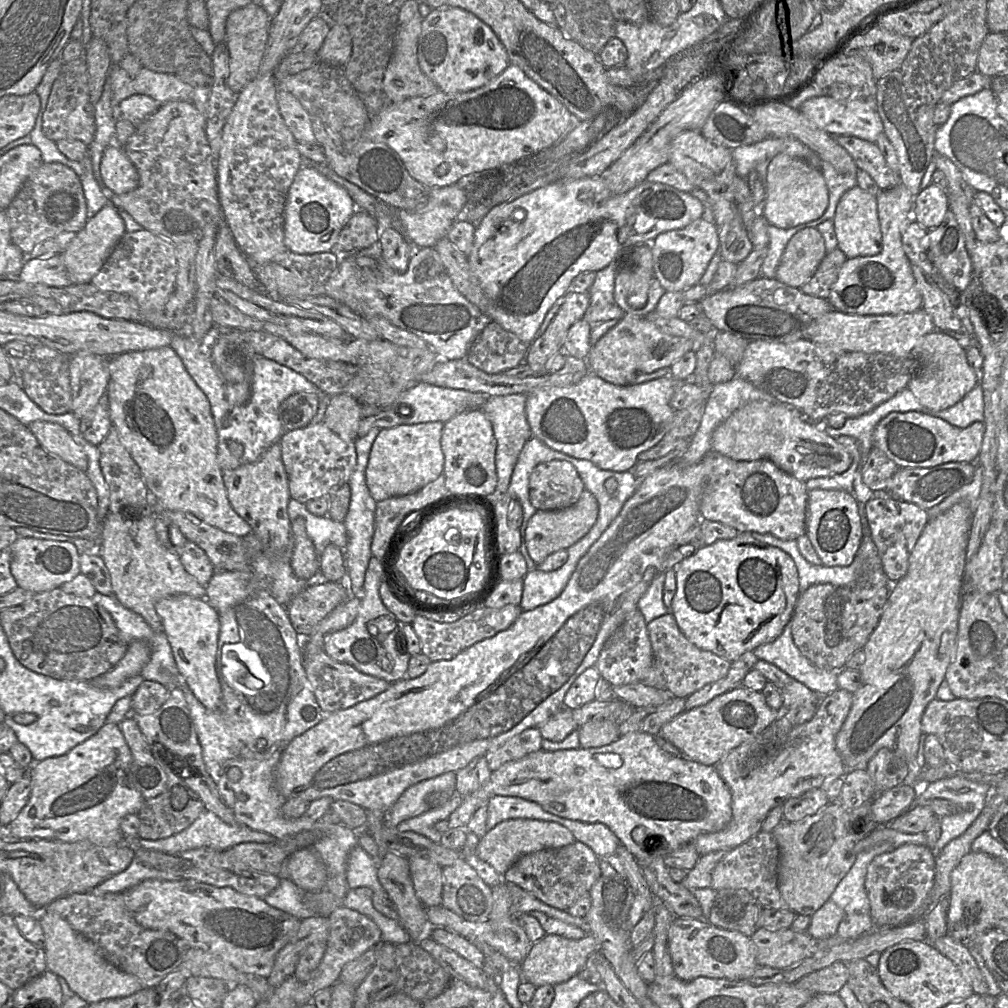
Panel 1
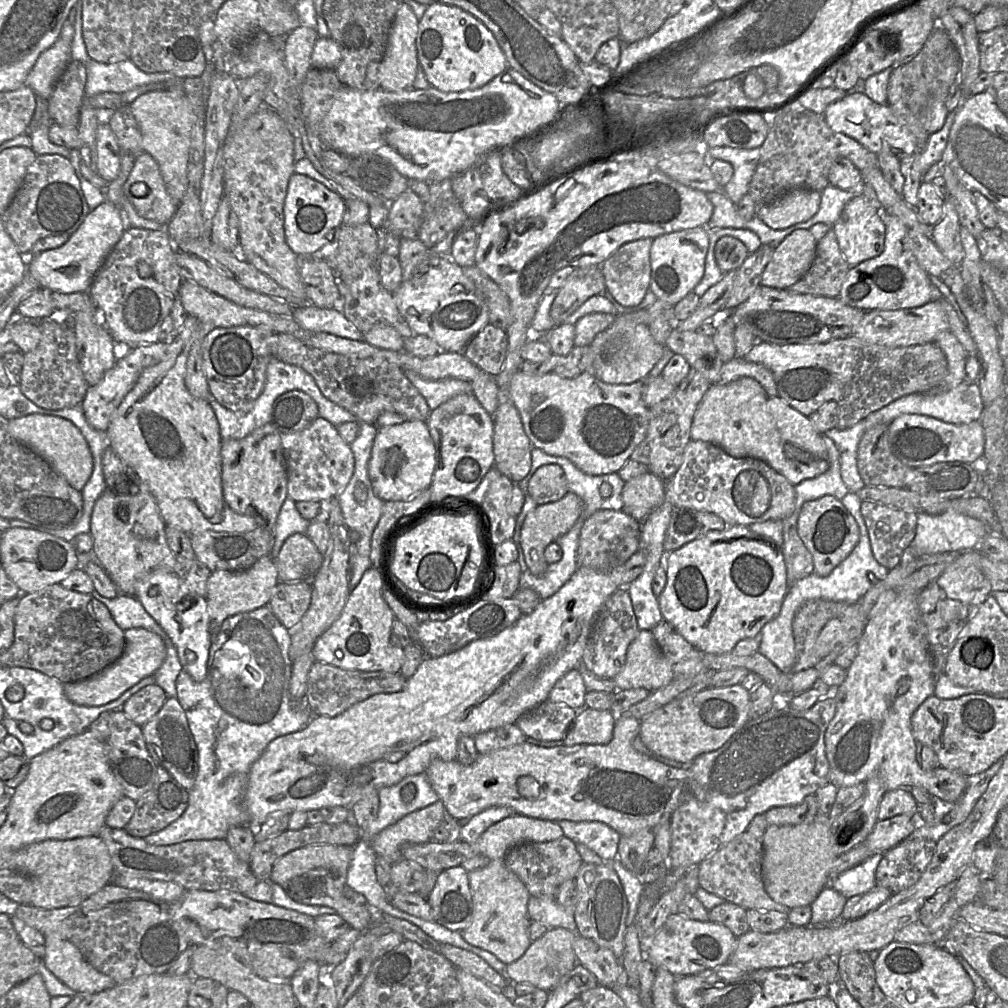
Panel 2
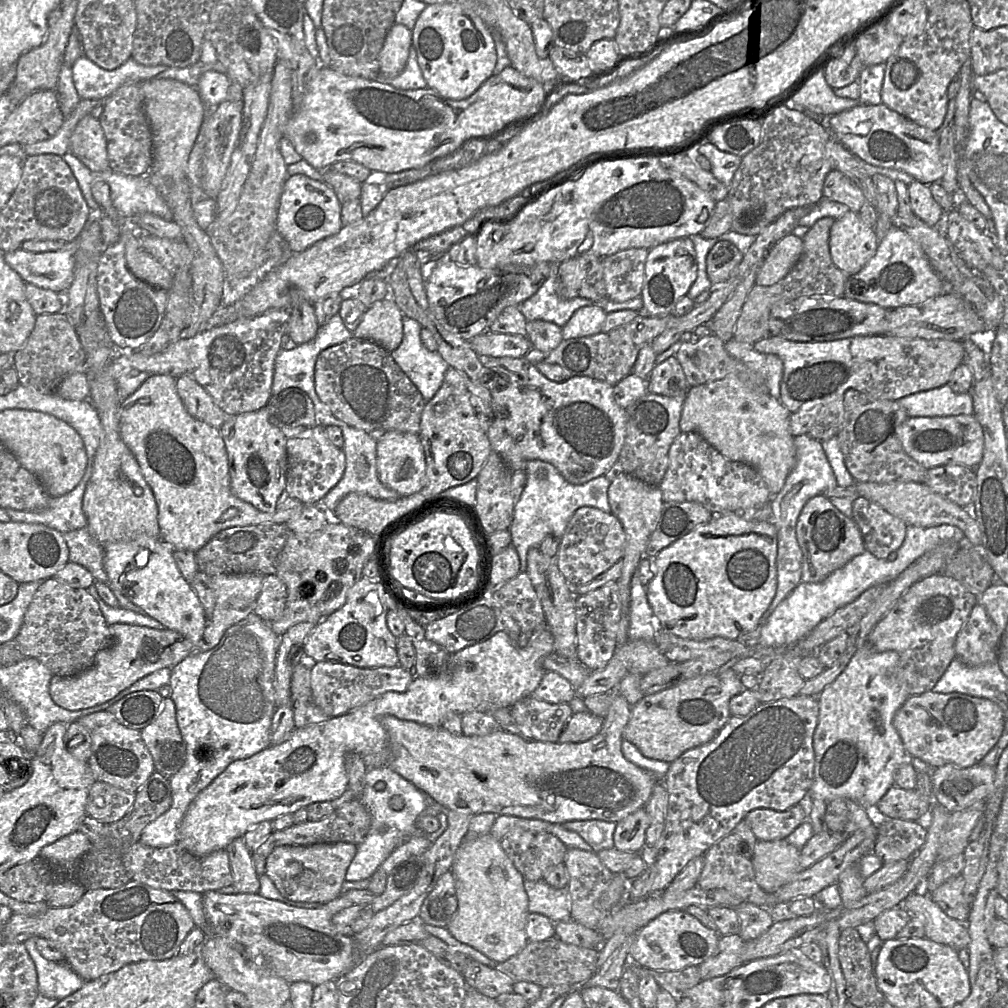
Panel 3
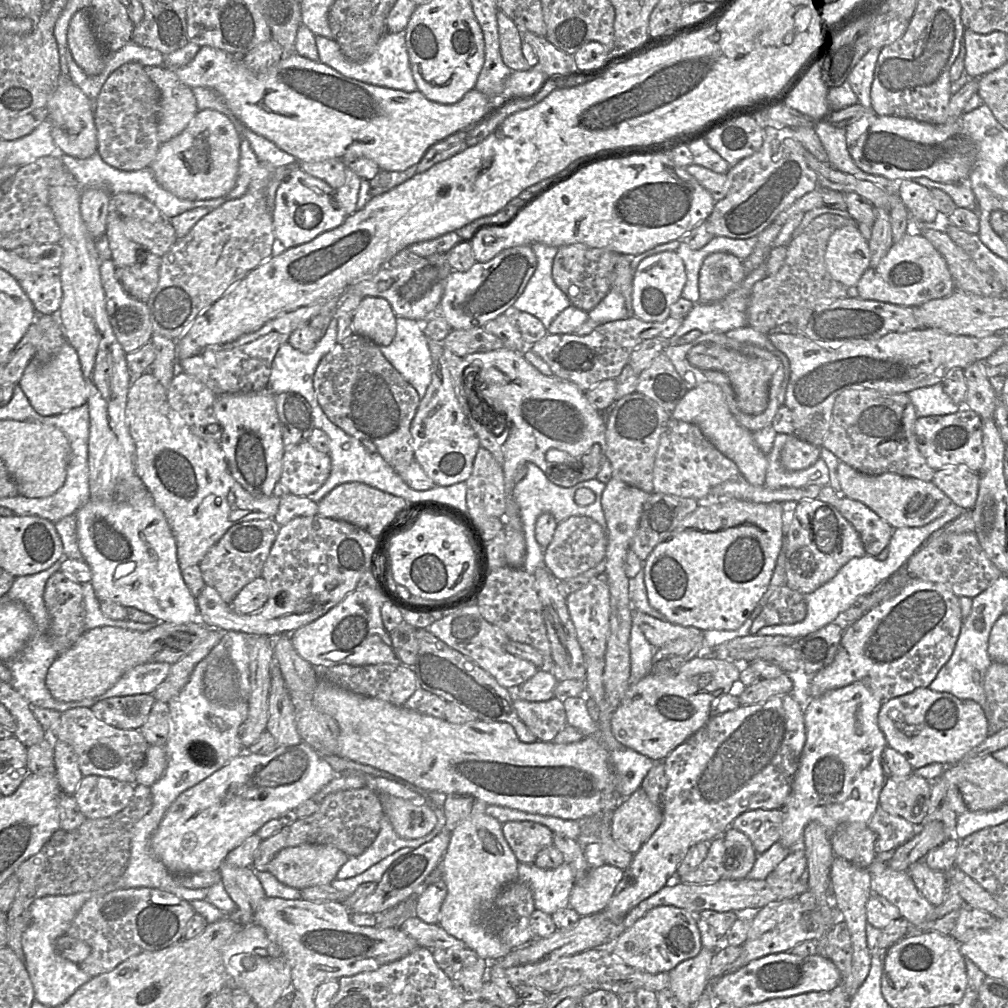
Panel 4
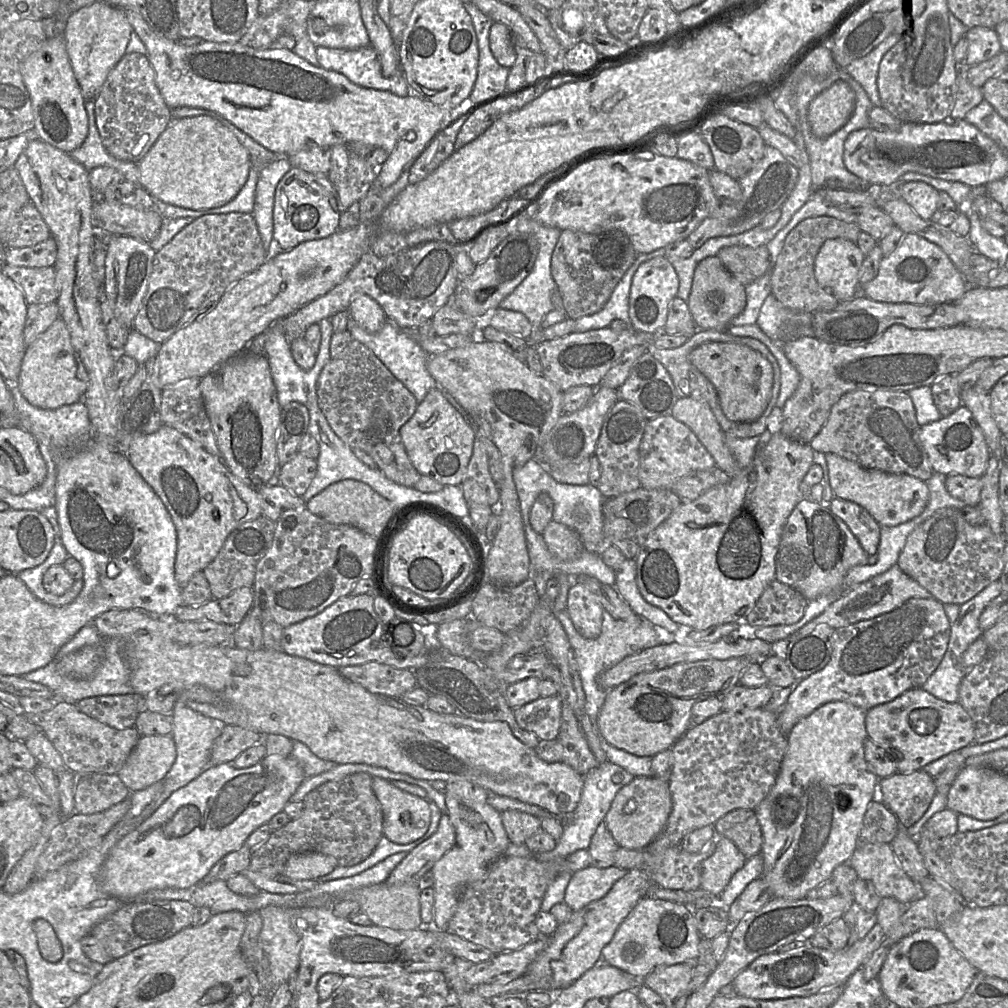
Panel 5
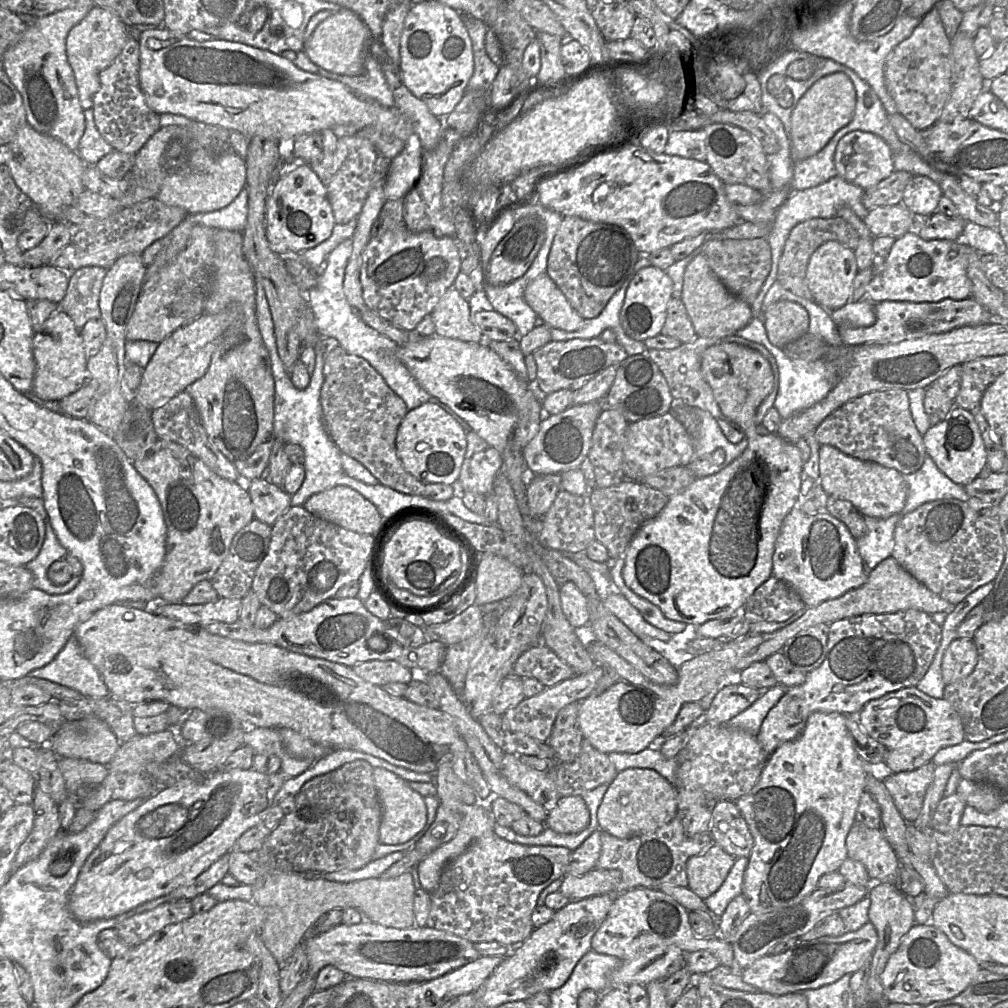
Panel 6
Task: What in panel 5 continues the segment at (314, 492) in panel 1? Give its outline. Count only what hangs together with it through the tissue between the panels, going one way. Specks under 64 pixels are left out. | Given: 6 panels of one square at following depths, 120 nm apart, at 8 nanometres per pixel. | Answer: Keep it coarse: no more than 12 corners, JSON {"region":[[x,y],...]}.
{"region":[[297,452],[280,466],[279,483],[297,496],[310,486],[317,461]]}

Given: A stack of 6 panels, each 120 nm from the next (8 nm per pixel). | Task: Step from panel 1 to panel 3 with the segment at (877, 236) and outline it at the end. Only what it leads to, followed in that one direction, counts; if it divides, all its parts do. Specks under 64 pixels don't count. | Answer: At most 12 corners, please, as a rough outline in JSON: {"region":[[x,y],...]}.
{"region":[[859,213],[835,220],[829,247],[846,275],[876,254],[879,240]]}

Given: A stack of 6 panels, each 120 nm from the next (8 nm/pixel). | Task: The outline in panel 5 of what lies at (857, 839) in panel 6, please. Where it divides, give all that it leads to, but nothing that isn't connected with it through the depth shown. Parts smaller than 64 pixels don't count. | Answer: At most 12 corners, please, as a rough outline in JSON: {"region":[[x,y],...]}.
{"region":[[860,841],[848,863],[881,897],[922,896],[888,843]]}

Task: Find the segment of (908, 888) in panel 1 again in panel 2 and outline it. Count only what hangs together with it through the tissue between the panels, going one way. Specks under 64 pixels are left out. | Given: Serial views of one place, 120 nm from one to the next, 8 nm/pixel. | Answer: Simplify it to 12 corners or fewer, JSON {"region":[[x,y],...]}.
{"region":[[905,839],[883,853],[876,885],[892,894],[914,885],[936,842]]}

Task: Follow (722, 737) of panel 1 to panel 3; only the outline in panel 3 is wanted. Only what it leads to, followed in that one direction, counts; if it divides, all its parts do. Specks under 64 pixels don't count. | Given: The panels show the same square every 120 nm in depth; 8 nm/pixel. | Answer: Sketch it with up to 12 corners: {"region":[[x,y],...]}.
{"region":[[731,667],[631,707],[623,740],[671,763],[712,740],[744,689]]}

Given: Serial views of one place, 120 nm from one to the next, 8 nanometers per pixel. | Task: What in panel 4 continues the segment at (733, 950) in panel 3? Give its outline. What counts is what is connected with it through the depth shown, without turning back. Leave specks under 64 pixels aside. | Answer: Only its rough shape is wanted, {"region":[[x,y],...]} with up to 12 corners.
{"region":[[703,948],[668,972],[671,990],[691,1006],[711,981],[716,950]]}

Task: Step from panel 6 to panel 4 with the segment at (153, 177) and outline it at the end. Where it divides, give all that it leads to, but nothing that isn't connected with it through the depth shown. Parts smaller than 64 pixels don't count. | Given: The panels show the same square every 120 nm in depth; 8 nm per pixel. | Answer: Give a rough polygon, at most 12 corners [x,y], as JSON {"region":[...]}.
{"region":[[198,111],[149,167],[181,199],[219,198],[236,184],[241,136]]}

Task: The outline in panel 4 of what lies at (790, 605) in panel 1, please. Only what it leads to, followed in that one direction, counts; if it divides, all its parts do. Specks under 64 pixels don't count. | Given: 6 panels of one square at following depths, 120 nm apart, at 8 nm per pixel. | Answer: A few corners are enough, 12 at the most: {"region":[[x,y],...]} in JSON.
{"region":[[699,502],[643,561],[671,624],[734,631],[769,588],[781,503]]}

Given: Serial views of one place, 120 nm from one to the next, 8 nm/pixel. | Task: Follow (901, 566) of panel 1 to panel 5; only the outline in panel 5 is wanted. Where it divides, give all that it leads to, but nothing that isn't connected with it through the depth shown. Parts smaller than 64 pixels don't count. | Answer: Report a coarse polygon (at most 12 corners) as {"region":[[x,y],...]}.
{"region":[[832,499],[869,556],[877,553],[881,525],[855,502]]}

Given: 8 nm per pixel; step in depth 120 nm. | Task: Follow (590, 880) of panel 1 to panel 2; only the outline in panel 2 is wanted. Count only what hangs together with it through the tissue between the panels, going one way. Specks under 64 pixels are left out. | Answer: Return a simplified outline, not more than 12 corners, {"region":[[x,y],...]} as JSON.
{"region":[[565,835],[521,843],[507,868],[530,896],[556,899],[584,863]]}

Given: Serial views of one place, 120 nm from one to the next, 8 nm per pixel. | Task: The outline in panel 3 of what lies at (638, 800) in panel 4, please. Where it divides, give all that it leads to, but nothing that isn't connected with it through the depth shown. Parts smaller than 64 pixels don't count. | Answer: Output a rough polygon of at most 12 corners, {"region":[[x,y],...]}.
{"region":[[644,807],[617,822],[614,847],[643,849],[649,825]]}

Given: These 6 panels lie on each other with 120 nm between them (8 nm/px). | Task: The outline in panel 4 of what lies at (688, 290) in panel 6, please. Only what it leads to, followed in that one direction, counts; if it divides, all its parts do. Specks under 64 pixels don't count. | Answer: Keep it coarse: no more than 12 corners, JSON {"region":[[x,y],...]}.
{"region":[[733,254],[708,255],[699,271],[698,303],[721,300],[746,276]]}

